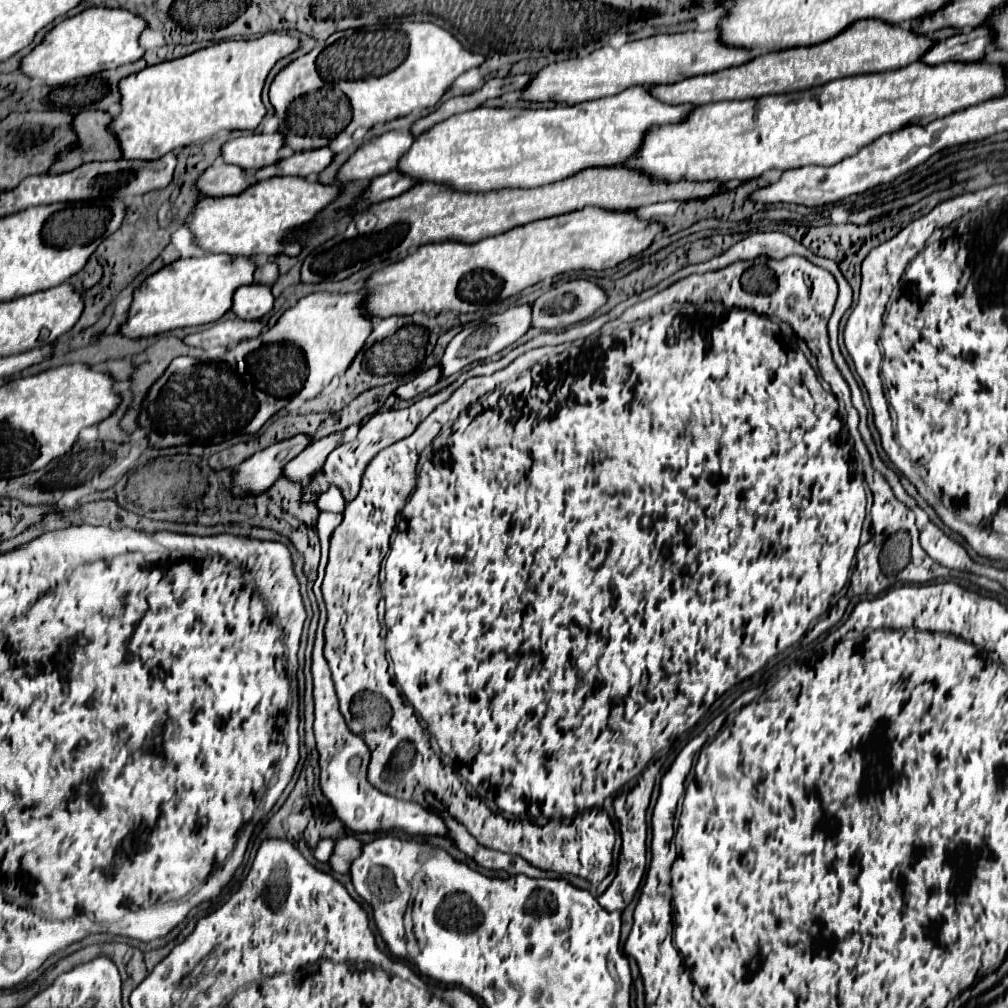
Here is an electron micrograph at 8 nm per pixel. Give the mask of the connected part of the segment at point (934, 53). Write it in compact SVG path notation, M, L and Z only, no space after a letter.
M980 26L974 28L966 34L958 34L952 36L944 42L934 44L930 50L924 52L922 62L926 64L944 64L948 60L960 60L960 62L968 62L968 60L980 60L984 56L984 48L992 42L992 32L988 26Z

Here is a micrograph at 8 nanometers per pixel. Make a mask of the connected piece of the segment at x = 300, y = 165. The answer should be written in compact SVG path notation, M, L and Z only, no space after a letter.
M318 148L318 150L308 150L308 152L296 152L290 158L282 158L276 164L258 168L252 178L266 180L272 176L310 176L322 172L332 160L332 152L328 148Z

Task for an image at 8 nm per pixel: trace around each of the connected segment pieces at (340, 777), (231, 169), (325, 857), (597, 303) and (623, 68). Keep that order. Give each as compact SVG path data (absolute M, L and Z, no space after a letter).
M312 672L312 676L314 676L314 716L316 716L314 734L316 734L316 748L320 752L320 768L322 768L320 784L336 816L354 832L390 832L394 828L400 828L410 836L450 838L448 826L438 814L426 810L418 802L404 802L388 794L382 794L366 780L370 750L364 744L364 740L352 734L350 728L346 726L346 720L338 710L338 698L334 692L334 682L330 672Z
M210 166L206 172L200 174L196 180L196 196L198 200L204 196L228 196L228 194L240 194L246 190L250 182L242 174L238 166Z
M323 839L321 840L318 844L317 847L315 848L314 851L314 857L319 861L326 863L328 862L333 849L335 846L335 840L334 839Z
M590 280L564 282L558 288L552 288L546 294L542 294L540 298L536 298L536 302L534 302L534 328L554 330L554 328L572 326L576 322L582 322L582 320L590 318L606 302L608 302L608 292L602 286L598 286Z
M682 32L658 34L642 40L626 42L620 48L598 48L588 56L576 56L544 66L520 90L524 102L586 102L594 98L620 94L628 86L672 84L698 74L712 74L730 66L740 66L752 56L740 48L728 48L718 42L716 32Z

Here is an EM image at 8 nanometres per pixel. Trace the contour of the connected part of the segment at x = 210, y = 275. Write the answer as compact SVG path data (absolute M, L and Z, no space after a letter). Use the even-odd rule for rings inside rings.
M204 254L196 258L180 258L156 274L148 276L144 284L140 284L128 306L128 314L124 324L120 326L120 336L130 340L140 340L148 336L156 336L174 328L198 326L216 322L222 318L226 310L232 306L232 294L238 286L252 284L256 264L244 256L230 256L230 254ZM184 324L184 326L172 326Z

